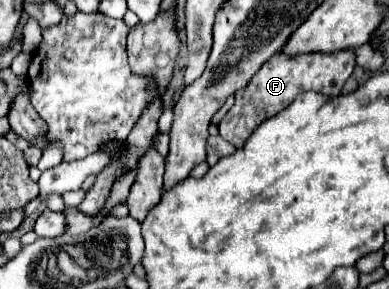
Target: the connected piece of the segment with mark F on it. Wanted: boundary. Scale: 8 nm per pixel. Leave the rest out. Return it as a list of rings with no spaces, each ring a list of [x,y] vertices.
[[[337,50],[331,54],[323,52],[311,52],[311,54],[297,54],[287,56],[283,52],[275,54],[269,62],[261,66],[261,70],[253,76],[249,86],[245,90],[239,90],[235,94],[233,108],[225,114],[225,118],[219,122],[219,134],[231,142],[235,148],[243,148],[245,140],[251,136],[251,132],[269,116],[275,116],[279,110],[287,108],[297,94],[301,92],[321,92],[327,96],[339,96],[345,80],[353,74],[355,68],[355,52],[353,50]]]

